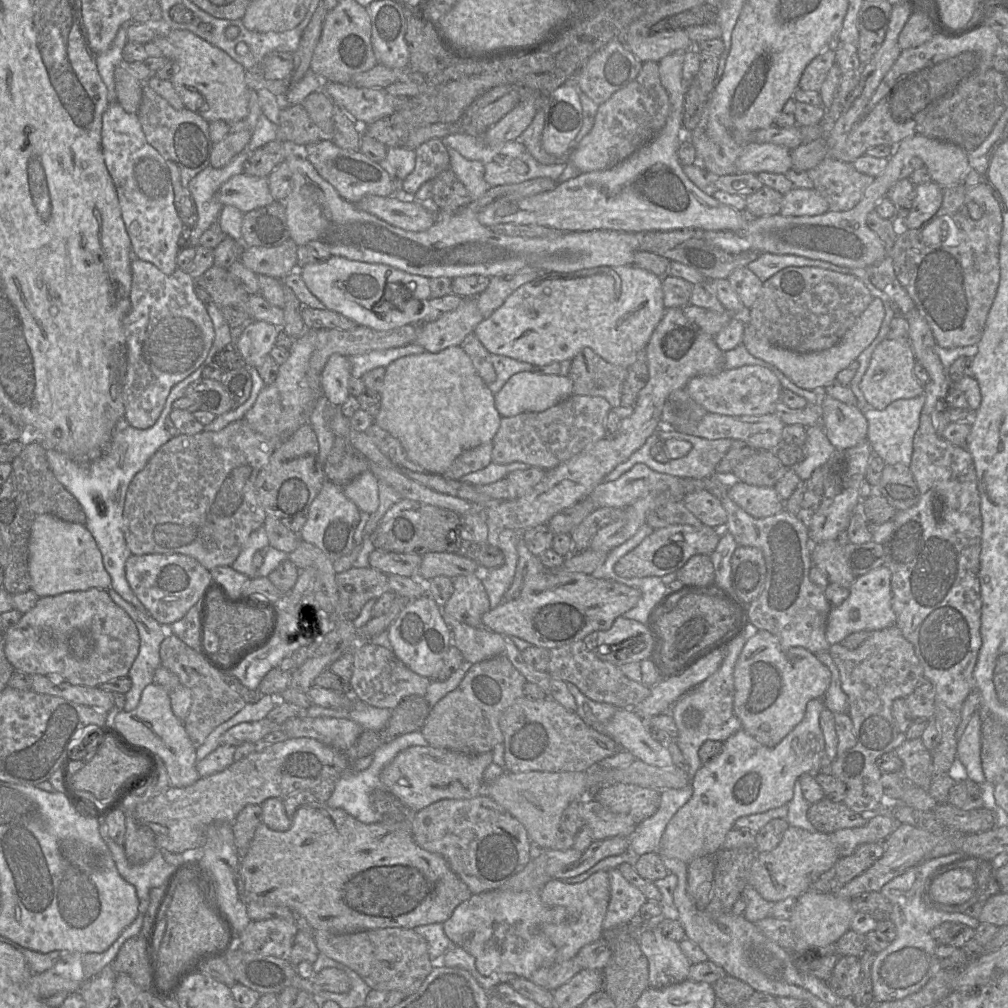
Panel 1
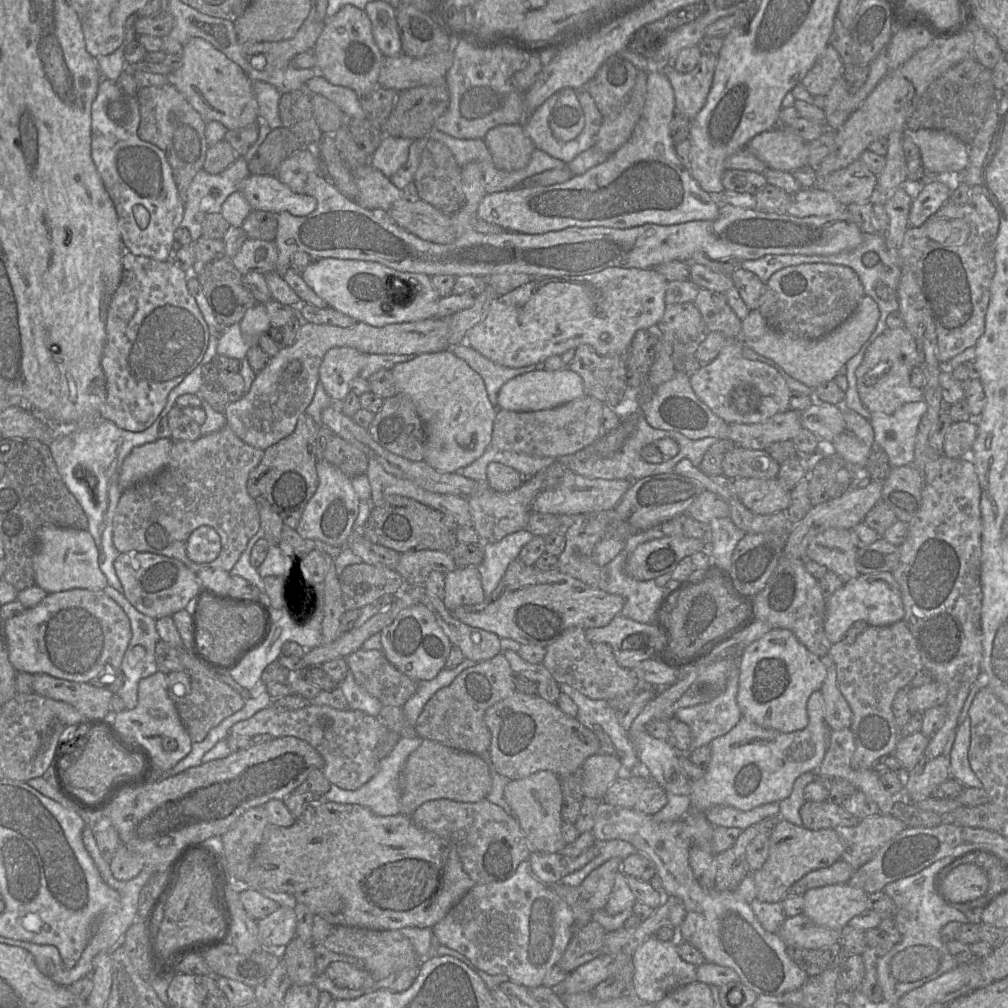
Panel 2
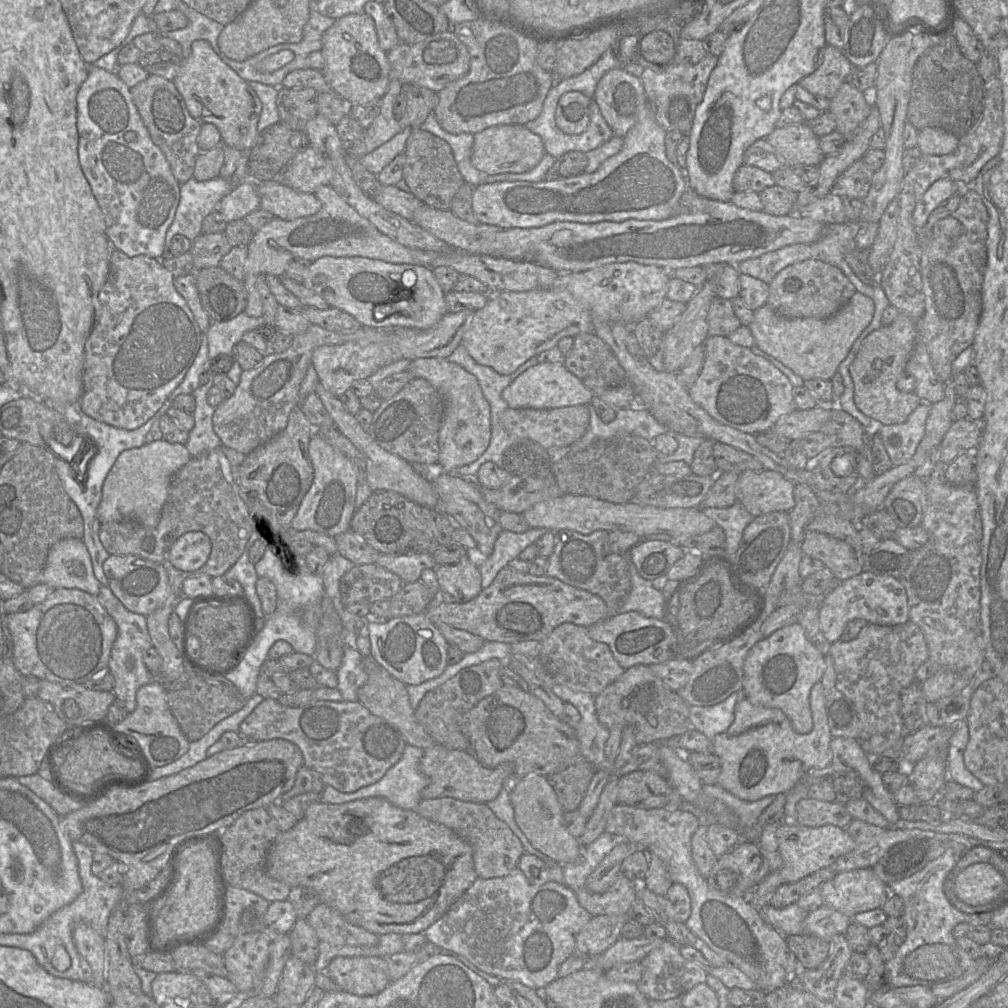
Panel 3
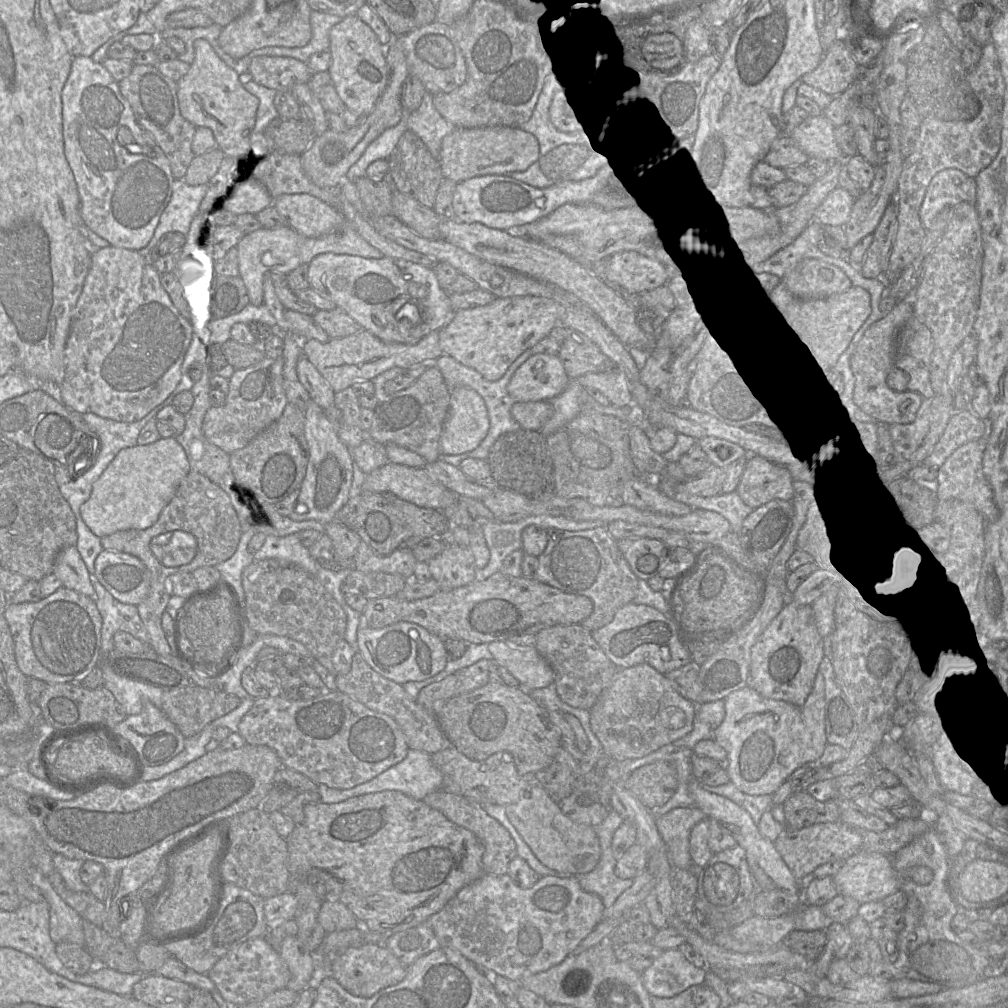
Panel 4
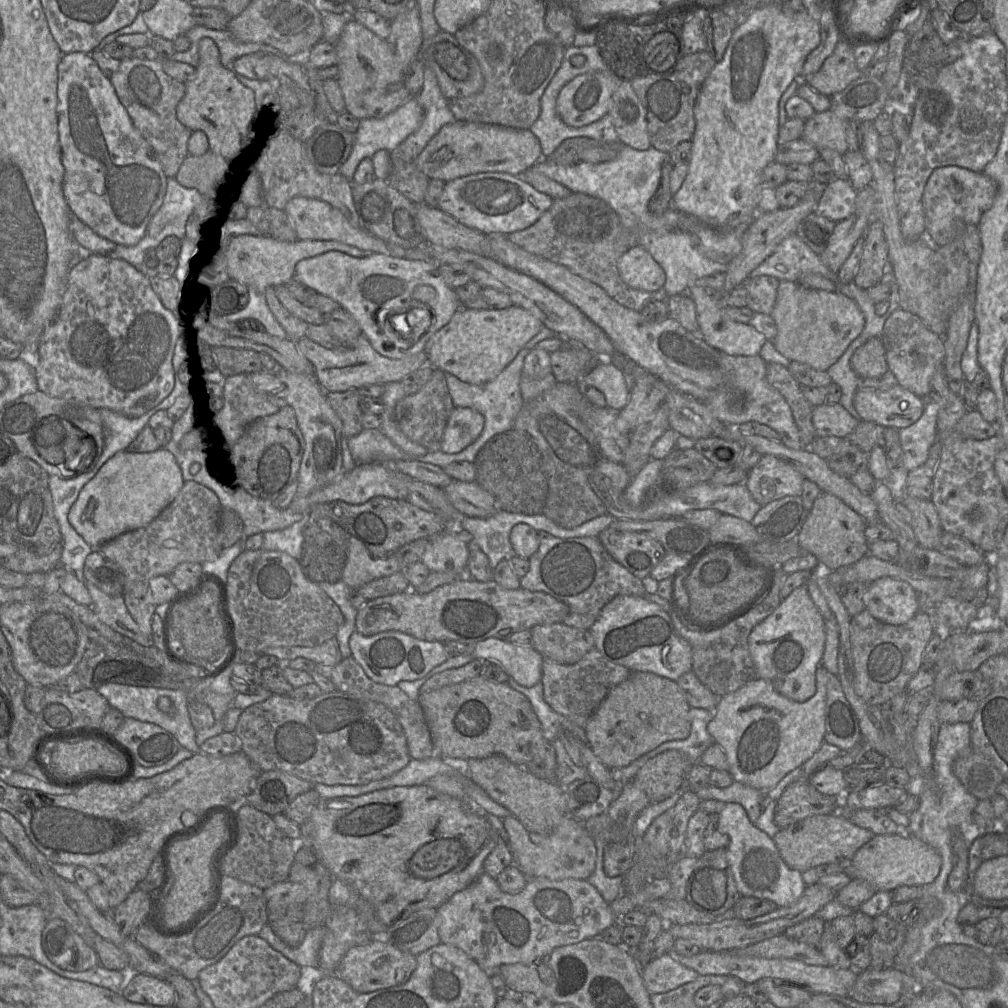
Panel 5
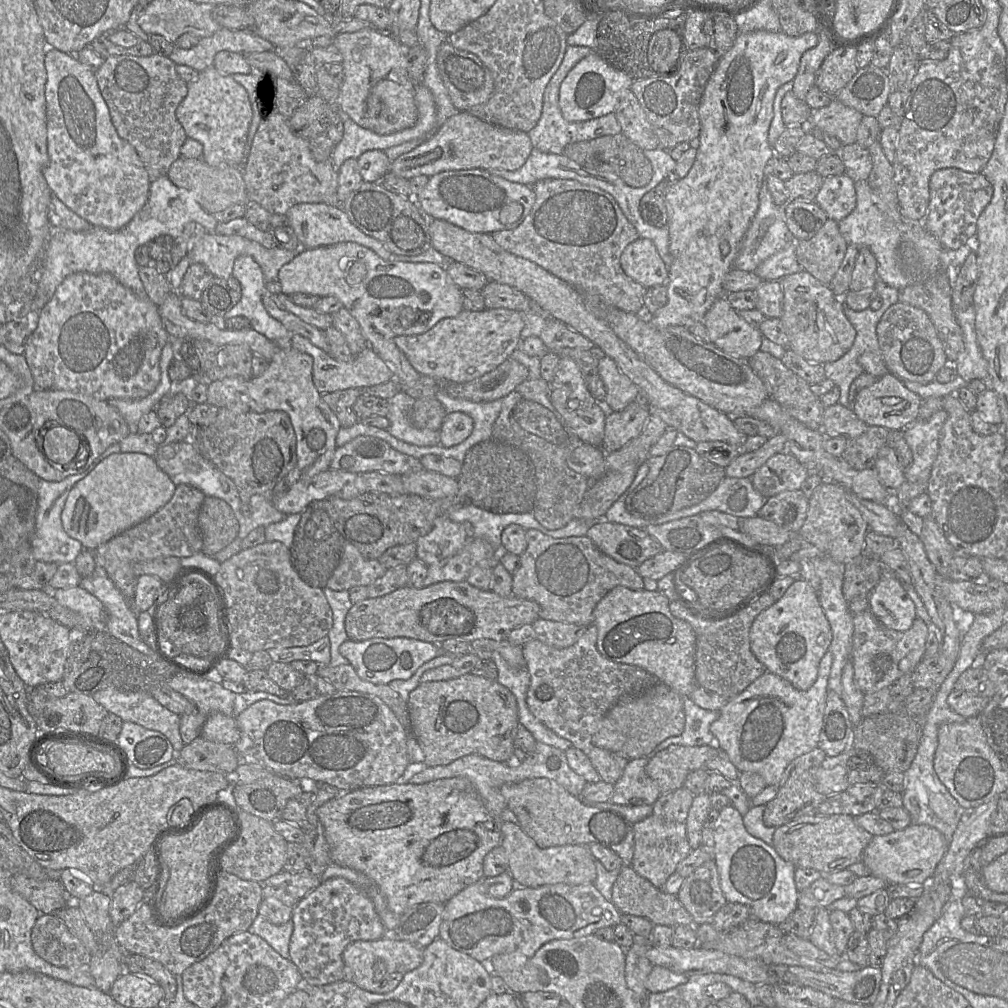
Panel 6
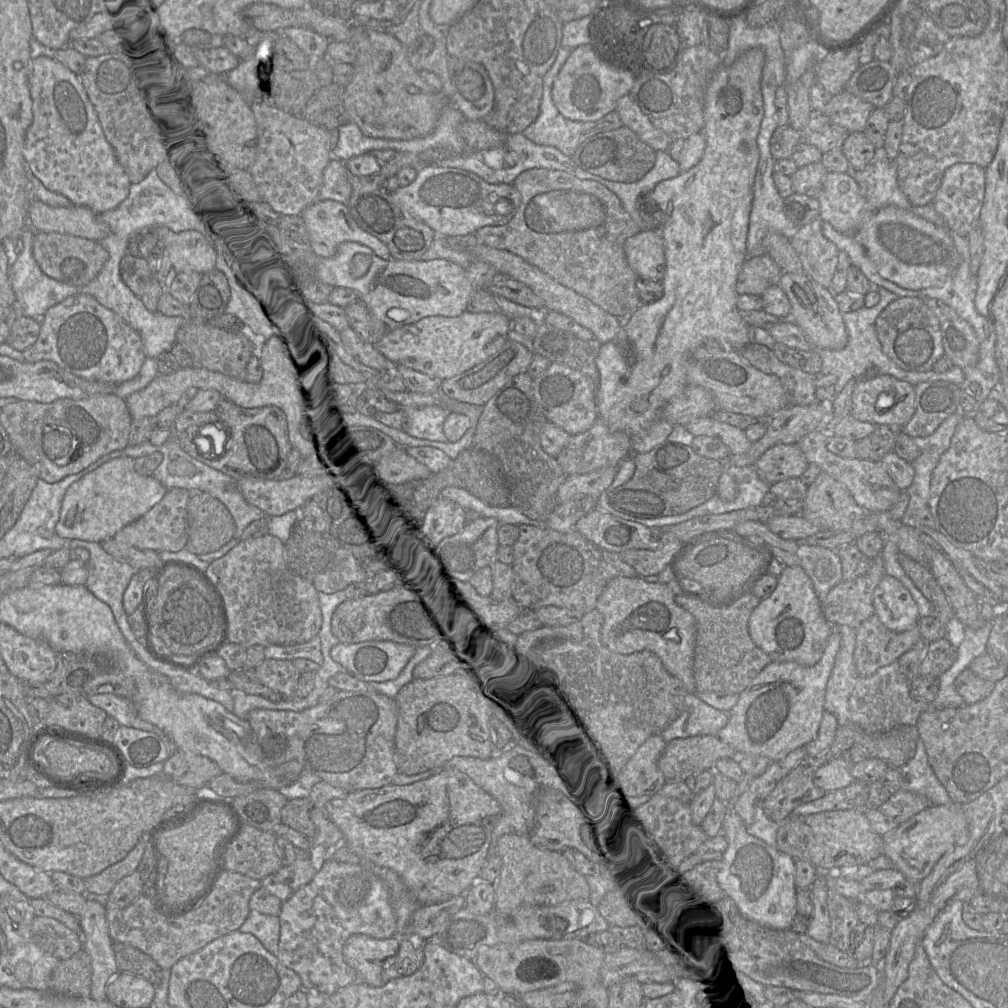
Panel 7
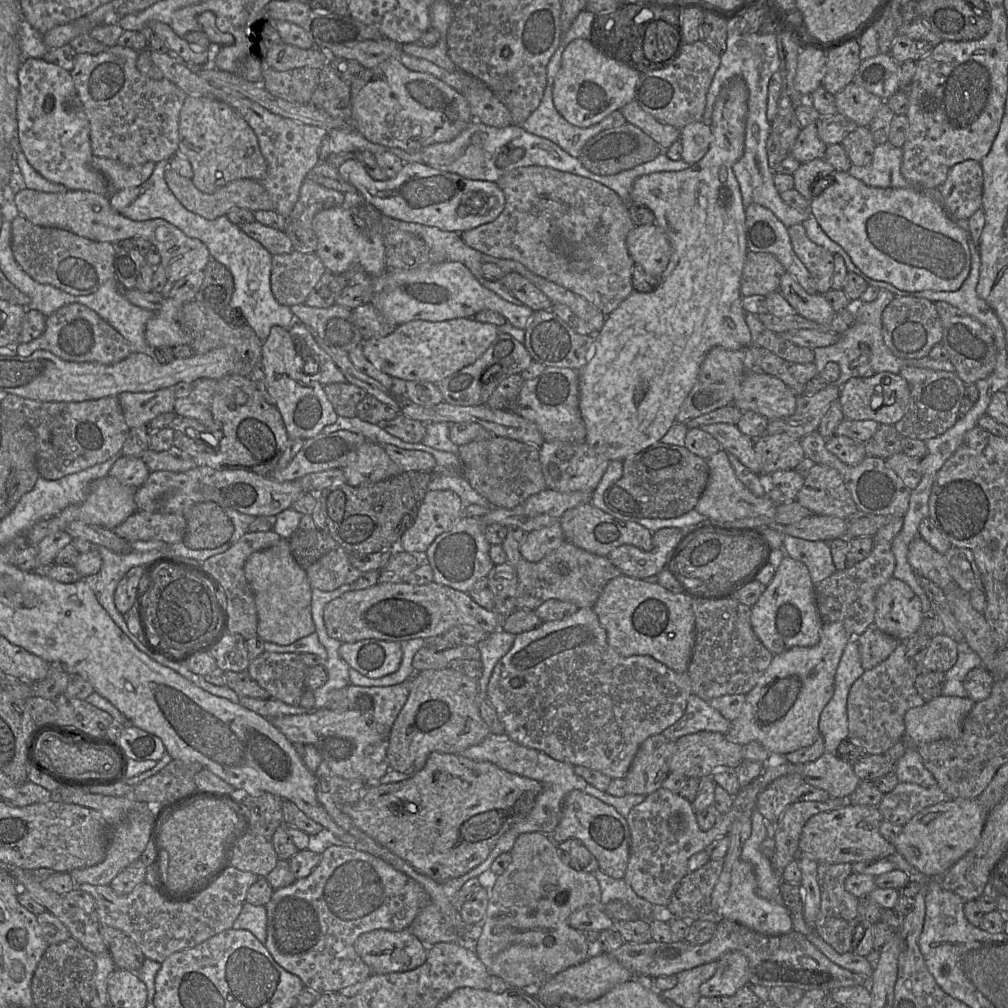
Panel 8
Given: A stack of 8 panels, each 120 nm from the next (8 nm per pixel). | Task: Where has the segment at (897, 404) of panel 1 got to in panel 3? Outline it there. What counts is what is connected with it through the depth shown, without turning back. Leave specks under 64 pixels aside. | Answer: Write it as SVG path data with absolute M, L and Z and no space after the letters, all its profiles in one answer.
M922 401L903 423L876 425L876 431L883 441L893 466L906 463L916 452L925 435L926 420L932 404L934 403Z

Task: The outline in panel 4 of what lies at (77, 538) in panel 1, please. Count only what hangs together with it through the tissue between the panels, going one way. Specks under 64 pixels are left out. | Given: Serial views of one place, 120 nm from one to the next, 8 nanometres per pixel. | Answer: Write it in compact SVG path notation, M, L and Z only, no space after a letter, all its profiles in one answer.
M76 546L67 547L57 554L52 573L62 582L63 587L97 601L89 572Z

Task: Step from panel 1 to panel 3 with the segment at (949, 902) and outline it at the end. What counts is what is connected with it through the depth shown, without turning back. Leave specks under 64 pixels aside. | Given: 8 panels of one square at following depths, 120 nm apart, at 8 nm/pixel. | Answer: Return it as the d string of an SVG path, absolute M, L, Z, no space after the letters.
M975 863L956 876L952 871L944 882L944 892L953 907L966 914L994 912L1003 906L1006 882L989 863Z

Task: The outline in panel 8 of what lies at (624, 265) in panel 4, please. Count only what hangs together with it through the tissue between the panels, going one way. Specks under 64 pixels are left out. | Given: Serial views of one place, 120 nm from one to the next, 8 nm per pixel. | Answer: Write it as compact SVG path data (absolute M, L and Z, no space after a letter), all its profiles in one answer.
M656 224L634 226L626 237L626 247L636 265L659 278L672 255L672 246L664 231Z

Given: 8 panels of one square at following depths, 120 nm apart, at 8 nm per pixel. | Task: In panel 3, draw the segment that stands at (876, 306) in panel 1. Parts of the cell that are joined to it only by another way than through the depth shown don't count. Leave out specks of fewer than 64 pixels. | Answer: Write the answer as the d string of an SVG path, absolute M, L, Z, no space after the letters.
M856 291L836 314L826 319L786 318L766 304L753 312L753 320L748 328L759 349L803 380L831 380L855 340L872 321L875 305L872 299Z

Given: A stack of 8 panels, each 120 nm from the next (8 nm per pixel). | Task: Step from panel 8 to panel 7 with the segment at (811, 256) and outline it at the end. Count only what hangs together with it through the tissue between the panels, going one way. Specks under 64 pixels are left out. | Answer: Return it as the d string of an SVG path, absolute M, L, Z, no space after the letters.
M820 218L798 229L790 239L803 267L804 274L830 289L838 263L838 249L822 233Z

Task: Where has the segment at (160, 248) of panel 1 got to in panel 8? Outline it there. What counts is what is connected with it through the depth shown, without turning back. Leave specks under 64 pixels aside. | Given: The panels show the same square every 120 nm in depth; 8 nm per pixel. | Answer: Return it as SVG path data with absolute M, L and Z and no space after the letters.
M28 58L22 62L18 70L18 80L18 141L28 163L46 180L61 184L67 190L90 191L103 196L110 196L112 191L108 180L91 166L93 153L90 141L90 125L70 72L56 64L46 62L42 58Z

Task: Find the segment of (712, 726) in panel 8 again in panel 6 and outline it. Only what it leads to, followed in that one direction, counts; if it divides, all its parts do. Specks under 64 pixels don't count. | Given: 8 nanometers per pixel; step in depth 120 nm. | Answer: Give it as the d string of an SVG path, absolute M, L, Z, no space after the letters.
M683 697L685 728L681 735L667 738L655 749L659 752L670 745L703 746L714 744L715 737L710 725L719 717L719 712L703 709L689 697Z

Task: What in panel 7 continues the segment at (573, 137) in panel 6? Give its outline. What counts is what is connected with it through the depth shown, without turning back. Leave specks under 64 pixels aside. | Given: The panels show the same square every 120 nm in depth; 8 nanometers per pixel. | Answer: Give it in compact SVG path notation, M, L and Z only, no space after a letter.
M562 46L560 47L554 63L552 64L550 69L546 72L543 78L543 94L540 103L539 114L536 117L535 121L532 122L522 132L522 134L527 139L534 142L535 144L553 146L568 157L571 157L574 154L577 147L581 143L583 143L586 139L602 132L615 130L623 125L616 111L611 111L596 121L583 122L583 121L573 121L565 118L555 107L552 98L552 89L554 80L560 69L565 64L567 58L569 57L573 49L574 48Z

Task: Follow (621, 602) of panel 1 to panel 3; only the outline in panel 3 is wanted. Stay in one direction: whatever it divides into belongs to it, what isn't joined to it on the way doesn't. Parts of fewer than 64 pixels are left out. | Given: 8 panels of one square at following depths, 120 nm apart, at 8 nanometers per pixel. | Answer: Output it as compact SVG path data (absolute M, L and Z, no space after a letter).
M506 566L475 598L463 603L446 603L437 598L427 607L425 614L432 623L446 623L485 641L514 644L526 640L541 642L565 622L588 628L607 618L608 610L604 600L595 594L550 576L534 576Z

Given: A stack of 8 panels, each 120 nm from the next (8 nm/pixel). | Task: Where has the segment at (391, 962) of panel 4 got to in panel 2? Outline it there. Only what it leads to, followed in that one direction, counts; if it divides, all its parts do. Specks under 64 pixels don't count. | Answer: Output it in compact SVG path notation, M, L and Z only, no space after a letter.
M343 961L330 963L324 975L336 986L354 990L360 988L371 990L376 982L365 968L359 969Z

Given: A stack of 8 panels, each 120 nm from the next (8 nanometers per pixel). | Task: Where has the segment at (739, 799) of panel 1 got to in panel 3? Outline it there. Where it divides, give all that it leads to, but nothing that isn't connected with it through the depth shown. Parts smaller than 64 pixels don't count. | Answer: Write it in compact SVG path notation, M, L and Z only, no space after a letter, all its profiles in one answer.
M821 681L811 688L809 700L813 729L807 734L799 734L793 730L783 711L753 705L743 695L735 706L733 723L712 740L713 753L720 759L717 785L742 800L756 801L766 796L788 793L809 769L828 766L832 759L832 736Z

